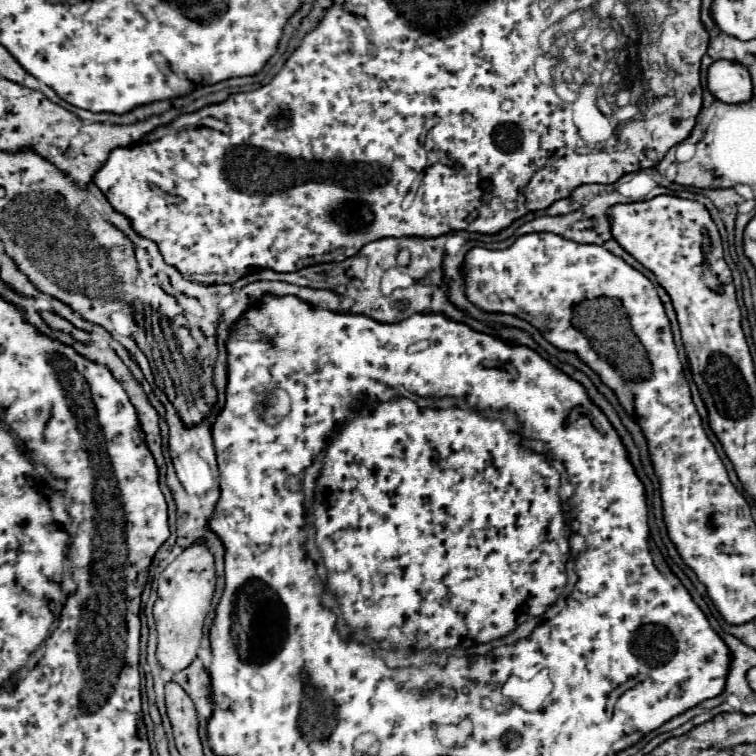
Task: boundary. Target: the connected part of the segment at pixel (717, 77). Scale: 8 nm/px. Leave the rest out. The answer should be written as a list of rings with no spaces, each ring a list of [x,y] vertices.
[[[717,60],[711,64],[707,74],[707,88],[717,100],[727,104],[749,102],[753,96],[751,76],[747,68],[739,62],[729,60]]]

